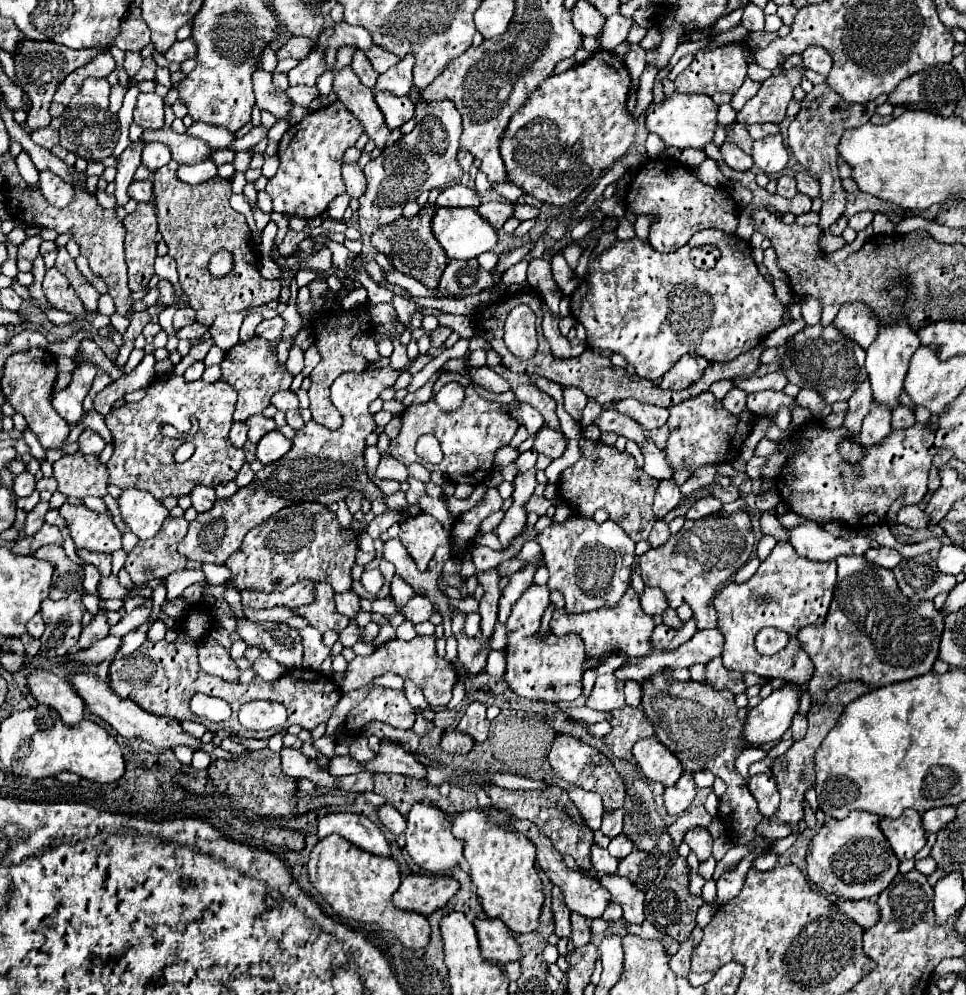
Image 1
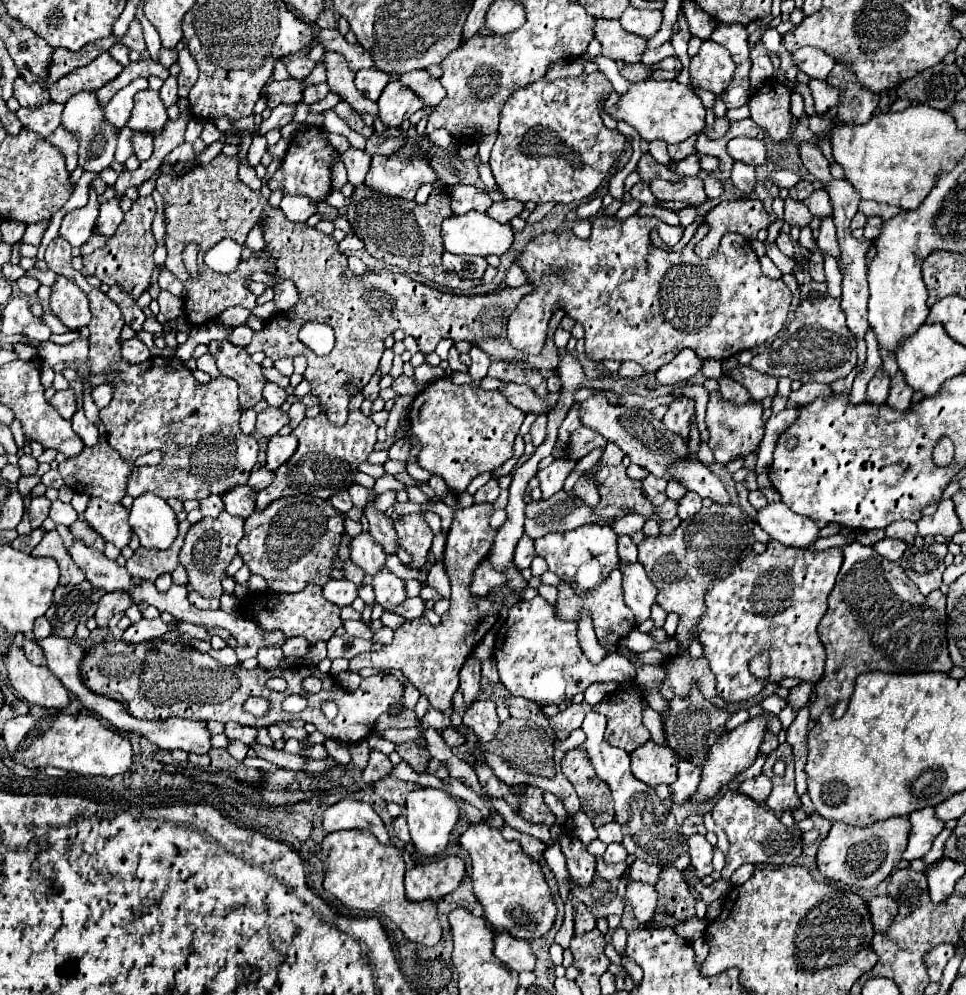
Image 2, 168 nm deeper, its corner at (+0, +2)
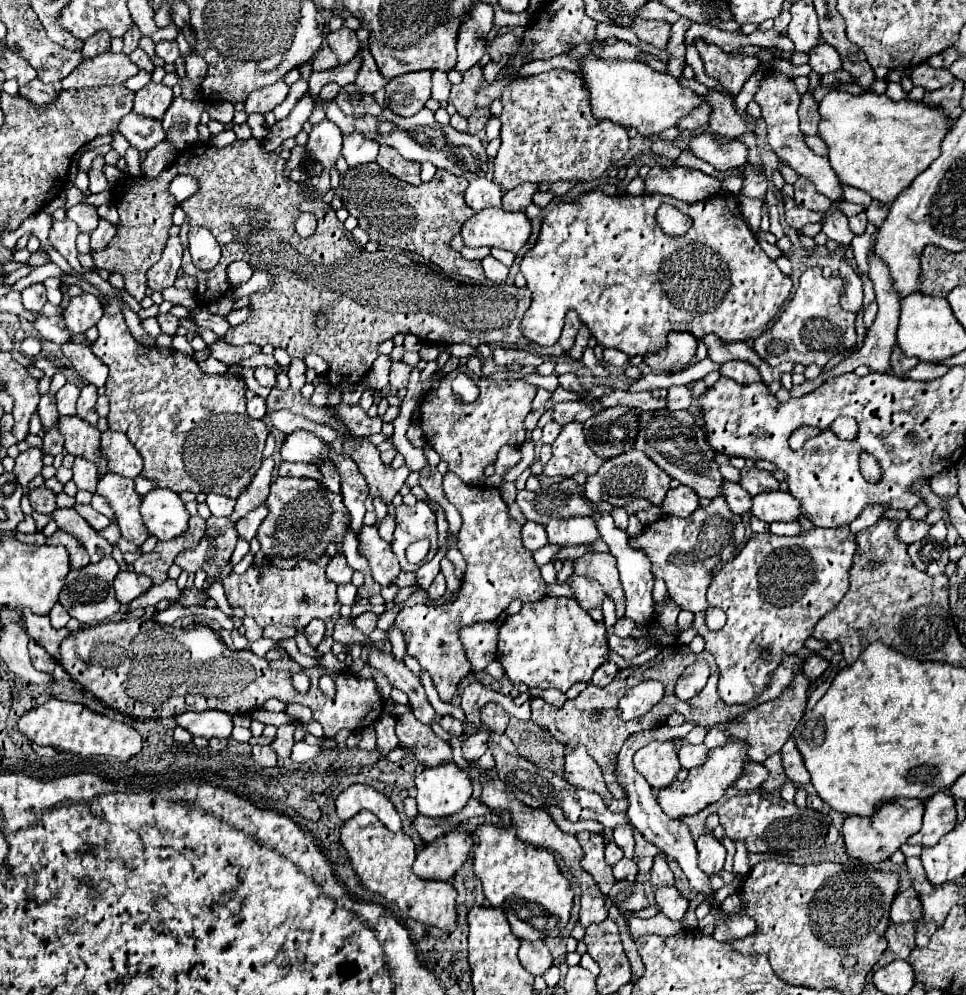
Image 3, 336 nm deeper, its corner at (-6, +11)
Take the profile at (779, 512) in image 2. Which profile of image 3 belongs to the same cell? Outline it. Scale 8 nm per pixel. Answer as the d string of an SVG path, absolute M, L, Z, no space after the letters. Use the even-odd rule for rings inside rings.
M782 490L756 494L752 502L752 514L764 522L790 522L800 516L798 500L794 500L792 494Z

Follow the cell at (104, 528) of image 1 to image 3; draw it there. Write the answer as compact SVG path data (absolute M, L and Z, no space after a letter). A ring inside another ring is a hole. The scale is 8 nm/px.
M106 474L98 482L96 492L110 500L122 536L128 542L142 546L144 540L150 536L150 532L144 526L140 510L138 510L142 498L134 490L134 480L124 478L124 476L116 476L116 474Z

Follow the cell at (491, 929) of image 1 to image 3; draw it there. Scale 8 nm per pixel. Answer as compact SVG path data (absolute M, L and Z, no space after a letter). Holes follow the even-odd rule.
M522 940L518 954L520 954L520 962L524 964L524 968L528 972L532 972L534 976L544 976L544 972L550 966L554 966L552 954L550 954L550 950L546 948L546 944L542 940L536 940L536 942Z

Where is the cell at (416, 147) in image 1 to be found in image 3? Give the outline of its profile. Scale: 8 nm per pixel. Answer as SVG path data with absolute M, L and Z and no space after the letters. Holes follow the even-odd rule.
M380 146L376 162L384 170L388 170L392 176L396 176L396 178L400 178L400 180L404 180L404 182L408 182L412 186L420 184L420 164L404 160L402 156L398 156L398 152L394 152L394 148Z

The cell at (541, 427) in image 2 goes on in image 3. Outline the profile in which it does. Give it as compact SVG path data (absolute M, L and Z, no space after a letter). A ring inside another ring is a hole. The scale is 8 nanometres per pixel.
M548 422L546 426L544 426L544 434L542 434L542 442L544 444L552 444L556 438L558 438L558 434L560 434L560 430L562 430L562 426L558 424L558 422Z

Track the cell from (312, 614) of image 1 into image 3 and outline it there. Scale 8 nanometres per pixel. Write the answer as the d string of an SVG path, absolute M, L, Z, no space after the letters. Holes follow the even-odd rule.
M324 552L318 560L302 560L302 564L282 570L274 564L250 566L244 574L228 574L222 580L226 598L232 608L242 608L246 616L252 616L262 628L270 624L286 624L290 628L304 628L310 620L320 618L326 622L326 634L334 630L336 620L340 618L340 602L336 596L336 584L330 582L324 574L330 556Z

